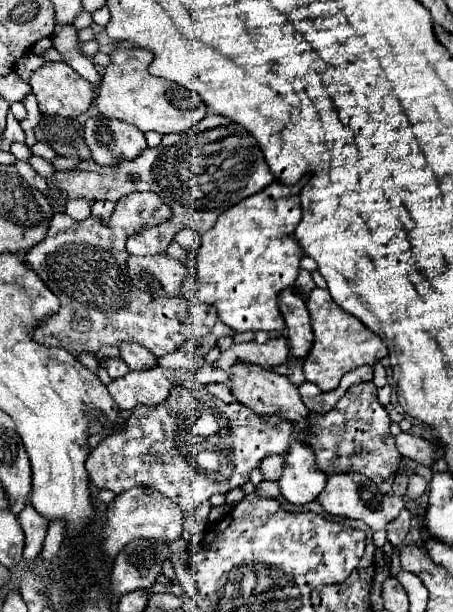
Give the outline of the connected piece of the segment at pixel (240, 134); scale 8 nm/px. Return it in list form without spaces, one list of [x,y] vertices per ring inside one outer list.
[[[210,113],[190,131],[164,135],[158,147],[146,147],[136,159],[120,161],[116,165],[82,161],[72,171],[54,171],[54,175],[46,181],[50,191],[58,189],[58,193],[64,195],[64,203],[70,199],[104,199],[116,203],[120,197],[134,191],[152,191],[160,195],[160,199],[172,209],[172,219],[132,235],[126,249],[132,255],[162,255],[178,231],[188,227],[200,235],[214,227],[216,221],[198,221],[198,211],[206,211],[210,207],[214,211],[226,211],[242,199],[262,191],[274,181],[274,175],[266,165],[258,141],[242,125],[230,121],[228,117]]]

